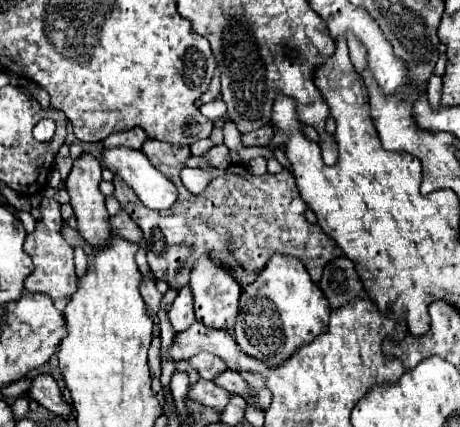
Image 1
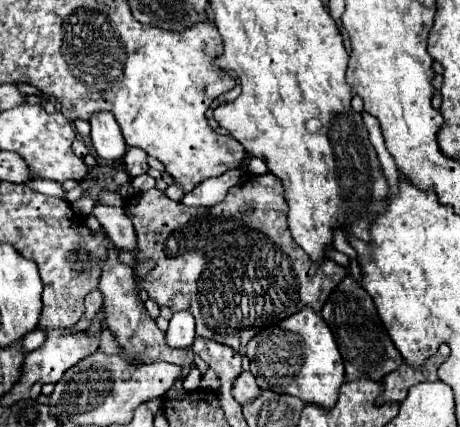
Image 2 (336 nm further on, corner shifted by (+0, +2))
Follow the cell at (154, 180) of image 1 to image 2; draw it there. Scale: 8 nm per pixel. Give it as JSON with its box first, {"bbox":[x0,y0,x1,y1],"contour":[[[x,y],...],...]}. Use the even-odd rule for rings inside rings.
{"bbox":[90,112,126,160],"contour":[[[98,112],[90,118],[92,126],[92,144],[96,154],[102,160],[122,160],[126,154],[126,142],[122,138],[122,132],[118,128],[118,122],[110,112]]]}

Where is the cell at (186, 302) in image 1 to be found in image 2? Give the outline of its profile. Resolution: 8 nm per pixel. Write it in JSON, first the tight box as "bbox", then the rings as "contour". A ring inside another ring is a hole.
{"bbox":[166,312,196,348],"contour":[[[174,312],[166,330],[166,342],[170,348],[190,348],[196,338],[194,316],[188,312]]]}

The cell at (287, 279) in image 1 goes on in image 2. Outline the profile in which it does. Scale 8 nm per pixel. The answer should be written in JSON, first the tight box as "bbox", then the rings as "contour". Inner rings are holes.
{"bbox":[246,308,344,408],"contour":[[[302,308],[296,316],[288,316],[288,320],[280,320],[280,324],[260,330],[248,342],[246,356],[250,360],[250,372],[256,376],[262,390],[292,394],[302,402],[324,408],[336,404],[338,388],[344,382],[344,364],[328,324],[324,324],[324,318],[312,312],[312,308]]]}

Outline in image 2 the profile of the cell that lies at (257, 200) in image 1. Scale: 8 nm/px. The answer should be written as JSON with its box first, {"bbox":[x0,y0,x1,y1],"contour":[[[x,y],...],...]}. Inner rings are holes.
{"bbox":[124,172,346,356],"contour":[[[270,172],[230,188],[226,198],[216,206],[190,208],[152,188],[128,198],[124,210],[138,234],[138,252],[134,258],[138,262],[154,262],[148,278],[138,278],[138,290],[146,290],[158,306],[168,306],[172,312],[192,312],[198,336],[228,344],[242,356],[246,354],[248,340],[262,328],[276,324],[304,306],[312,306],[320,312],[332,288],[346,276],[342,264],[336,264],[330,258],[324,258],[318,264],[292,240],[292,234],[288,232],[288,202],[284,198],[284,186],[282,180]],[[240,206],[252,206],[252,210],[242,212]]]}

